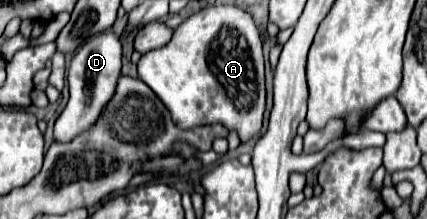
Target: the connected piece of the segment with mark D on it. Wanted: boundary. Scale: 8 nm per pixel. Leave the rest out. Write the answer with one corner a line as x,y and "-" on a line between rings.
104,32
96,34
94,38
86,40
76,54
68,62
68,86
70,86
70,100
64,108
64,112
58,116
54,124
54,140
68,142
70,138
78,136
80,132
88,130
96,118
100,116
104,104
112,98
118,76
120,76
120,62
122,58
122,46
120,38
114,32

